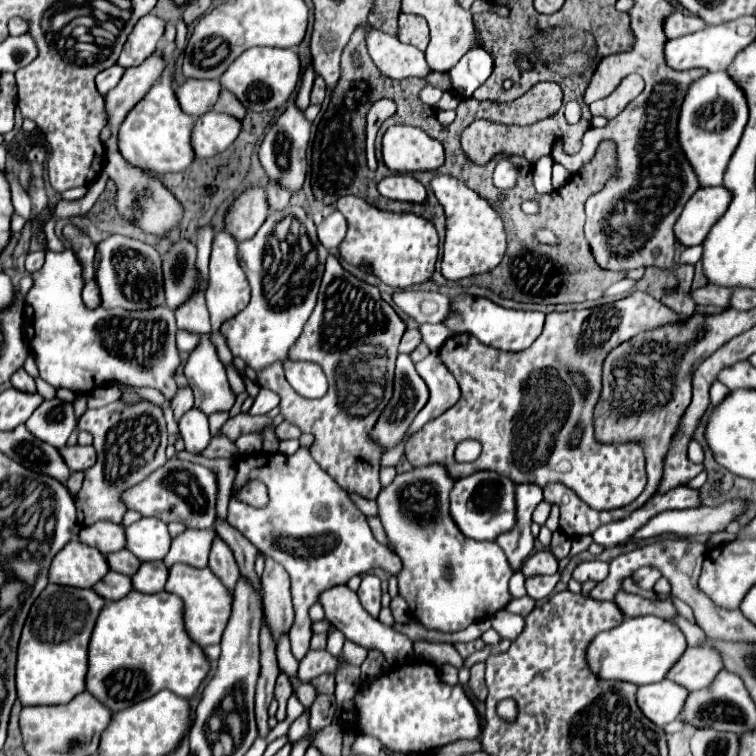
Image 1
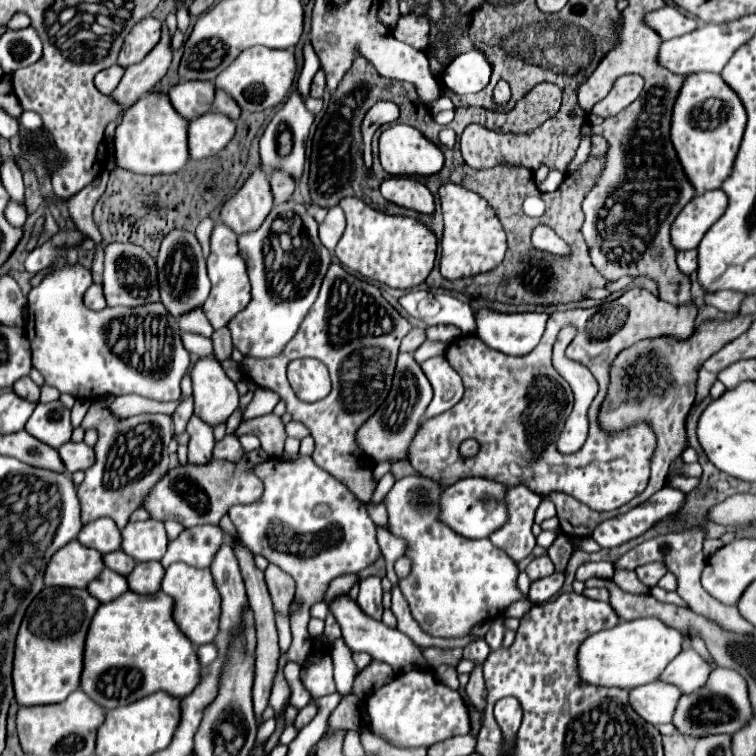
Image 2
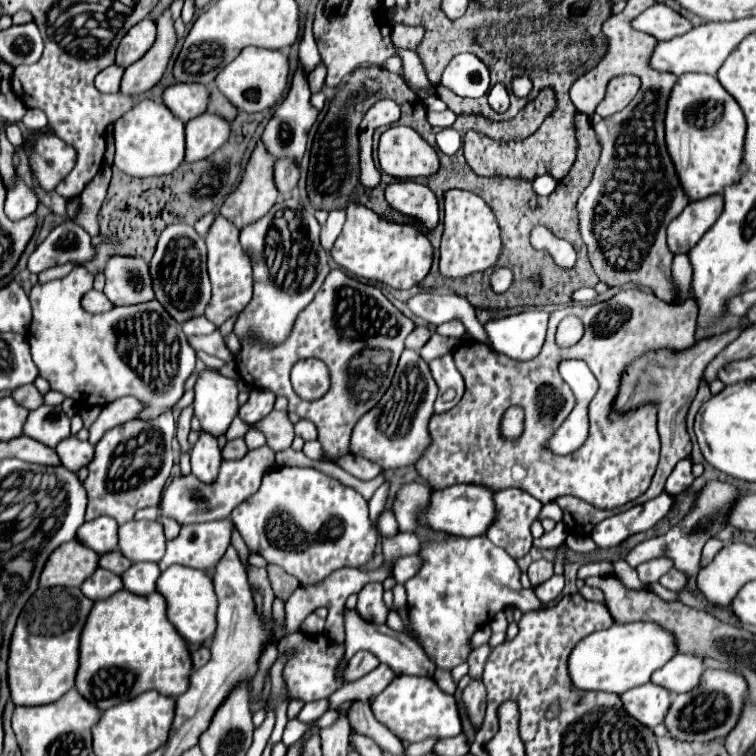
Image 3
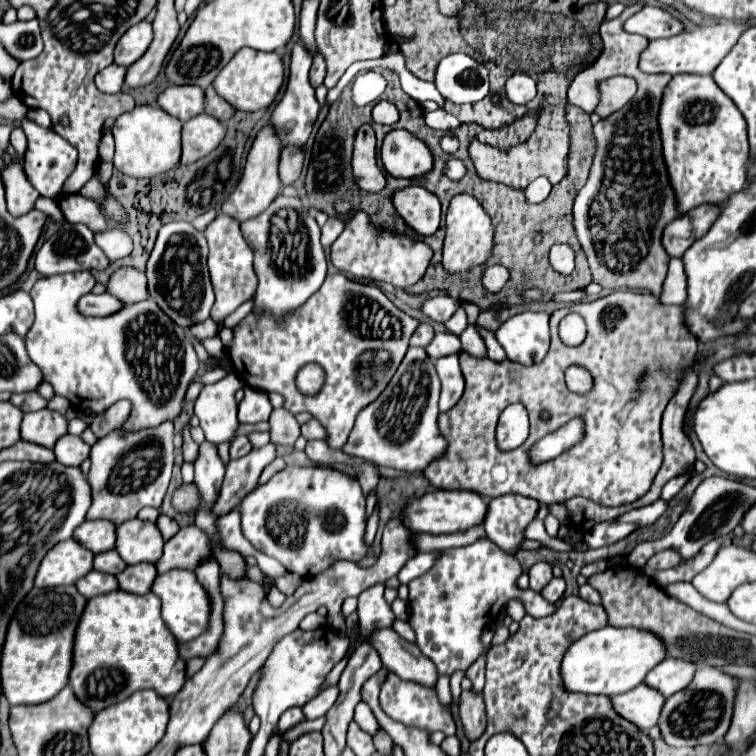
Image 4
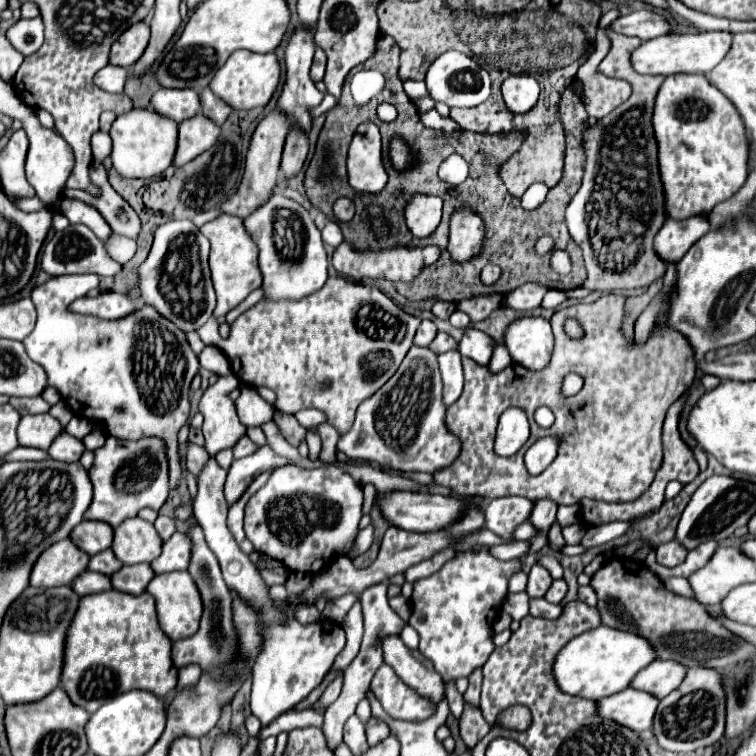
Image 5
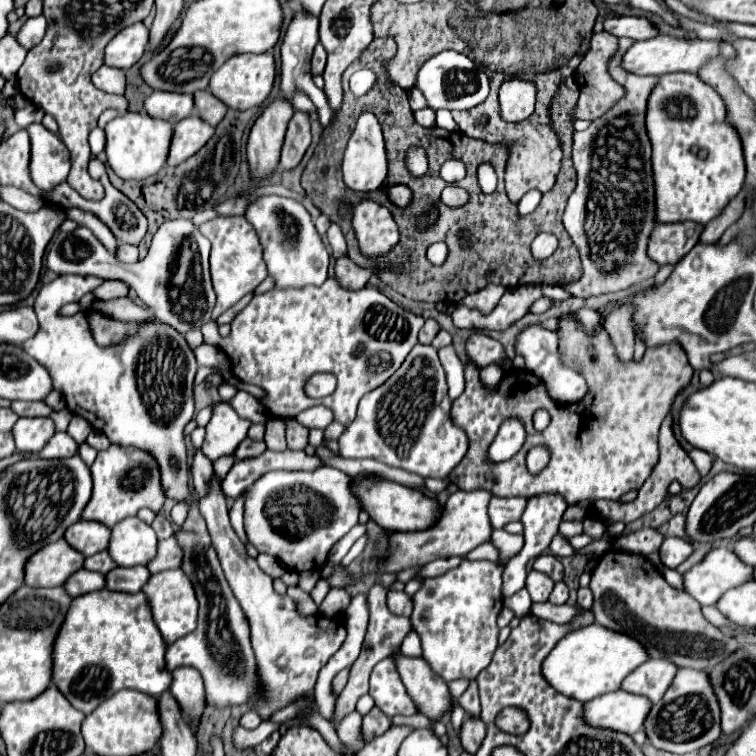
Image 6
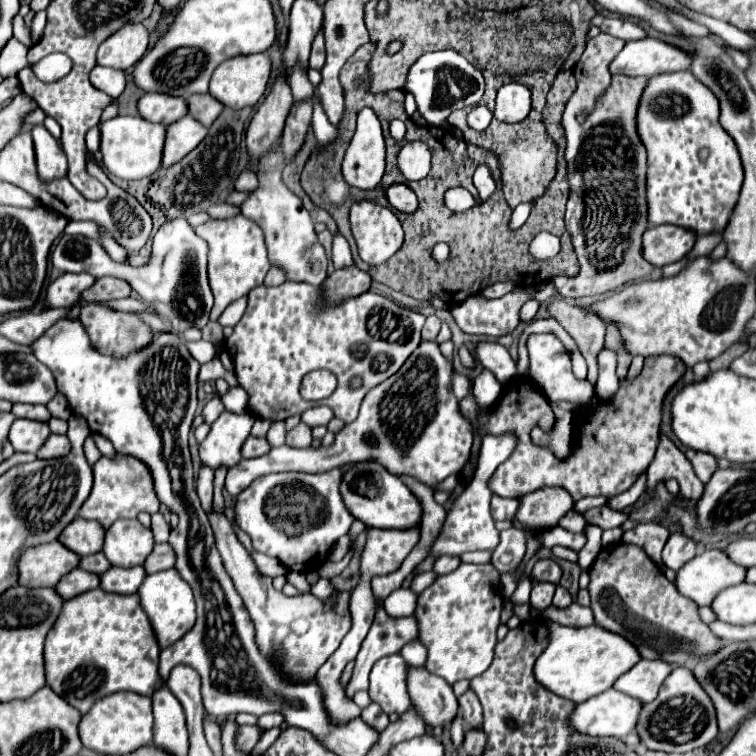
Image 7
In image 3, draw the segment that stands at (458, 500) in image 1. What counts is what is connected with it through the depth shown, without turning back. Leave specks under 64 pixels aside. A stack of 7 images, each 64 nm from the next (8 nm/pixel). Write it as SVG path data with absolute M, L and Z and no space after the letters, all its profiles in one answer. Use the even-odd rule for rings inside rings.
M456 484L456 486L444 488L444 490L434 490L432 492L432 504L420 520L424 520L424 524L428 524L430 528L444 530L444 532L454 534L454 536L472 538L472 536L486 534L486 530L494 524L496 516L498 516L498 512L494 506L494 492L488 486Z

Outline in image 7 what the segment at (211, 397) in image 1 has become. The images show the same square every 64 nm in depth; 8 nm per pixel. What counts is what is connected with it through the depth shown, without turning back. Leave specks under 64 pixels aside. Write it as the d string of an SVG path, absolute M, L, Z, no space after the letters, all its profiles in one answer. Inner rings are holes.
M224 410L218 420L210 426L206 440L200 444L200 458L210 468L218 468L226 464L228 468L236 466L240 456L240 446L250 434L250 428L256 418L238 416L230 410Z

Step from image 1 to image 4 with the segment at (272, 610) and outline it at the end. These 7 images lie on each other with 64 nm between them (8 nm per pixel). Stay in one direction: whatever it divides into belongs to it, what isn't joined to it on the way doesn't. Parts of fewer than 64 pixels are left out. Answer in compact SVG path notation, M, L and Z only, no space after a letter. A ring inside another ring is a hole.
M284 574L284 576L276 576L274 578L274 586L282 592L282 594L286 594L286 596L290 596L298 586L302 584L302 580L300 580L300 576L296 576L296 574Z

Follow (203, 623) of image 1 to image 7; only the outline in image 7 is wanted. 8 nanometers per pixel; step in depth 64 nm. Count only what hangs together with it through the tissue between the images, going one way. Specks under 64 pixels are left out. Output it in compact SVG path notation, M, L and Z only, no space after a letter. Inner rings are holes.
M176 568L146 576L138 594L140 594L140 604L142 604L142 608L146 608L144 612L148 614L150 622L152 622L152 628L156 632L160 648L172 646L176 640L180 640L180 636L184 636L184 632L188 632L194 626L196 604L194 604L192 588L184 578L180 578Z

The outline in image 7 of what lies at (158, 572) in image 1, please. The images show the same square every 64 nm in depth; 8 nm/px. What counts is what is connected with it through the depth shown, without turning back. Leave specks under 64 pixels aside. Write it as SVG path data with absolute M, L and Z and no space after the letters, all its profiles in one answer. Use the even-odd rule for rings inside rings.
M112 566L108 572L100 576L100 588L116 594L134 594L138 592L144 578L146 578L146 572L142 566L134 566L134 568Z

